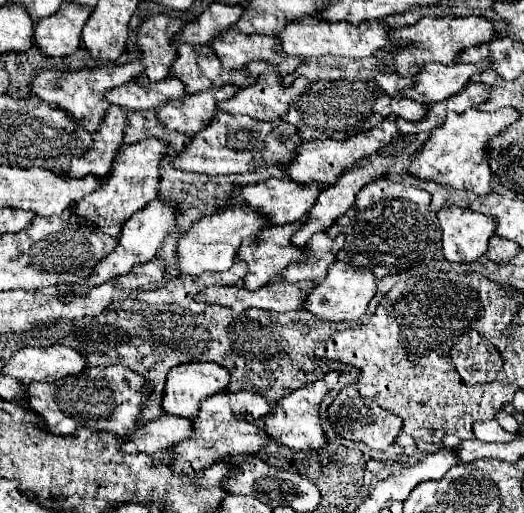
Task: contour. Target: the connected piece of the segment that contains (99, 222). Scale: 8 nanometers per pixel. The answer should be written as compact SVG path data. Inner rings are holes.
M149 138L141 140L131 146L123 146L119 154L113 160L113 166L101 186L91 192L89 196L83 196L75 206L73 214L91 222L95 228L99 228L103 234L109 236L119 236L121 226L125 220L129 220L135 212L145 208L153 198L157 198L157 188L159 188L159 160L165 156L165 142Z

